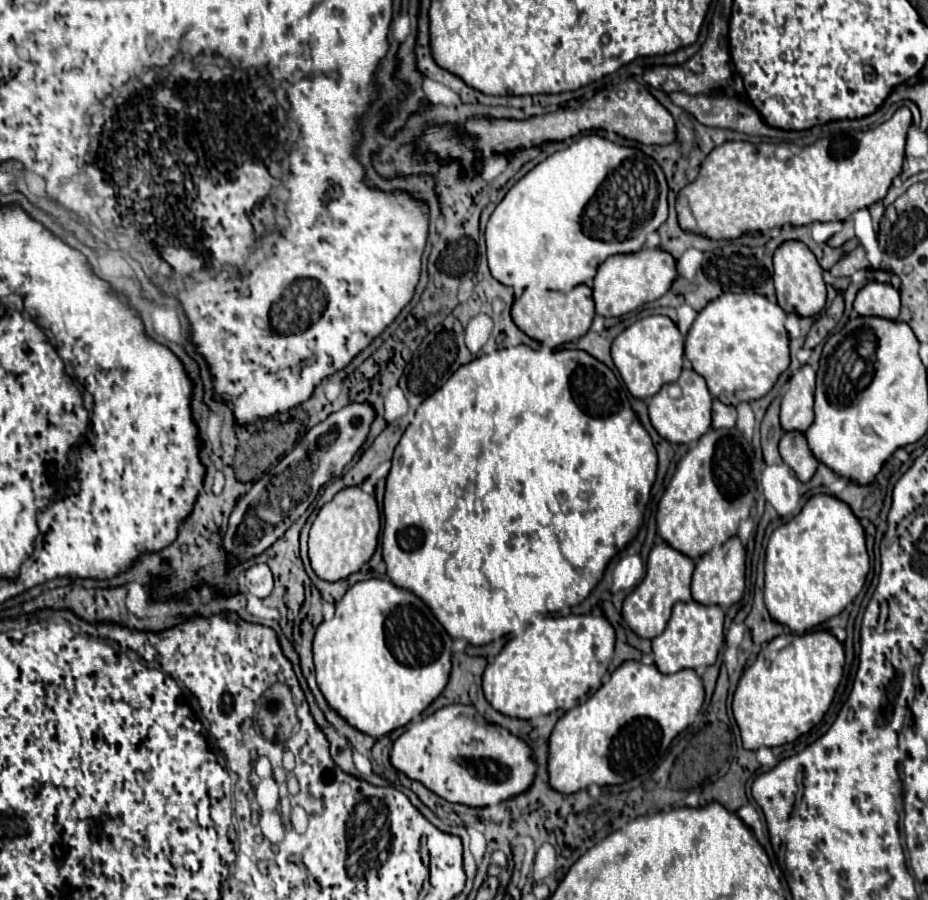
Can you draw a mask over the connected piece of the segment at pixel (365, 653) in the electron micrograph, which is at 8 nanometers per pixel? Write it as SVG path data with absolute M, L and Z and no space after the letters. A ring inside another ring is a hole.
M384 579L360 581L338 601L332 621L324 621L314 637L316 679L328 705L364 735L382 737L418 717L446 687L450 677L450 635L430 609L410 591Z

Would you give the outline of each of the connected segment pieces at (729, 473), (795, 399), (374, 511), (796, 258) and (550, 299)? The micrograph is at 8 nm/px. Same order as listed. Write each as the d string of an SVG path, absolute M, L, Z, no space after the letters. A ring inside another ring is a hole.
M710 429L704 433L698 443L680 459L672 481L668 483L662 499L658 501L656 525L664 543L680 551L690 559L700 559L702 555L716 551L730 537L738 533L738 525L748 519L754 503L756 481L752 475L752 447L736 429Z
M810 365L798 369L790 379L790 389L786 391L780 407L780 427L786 433L806 433L814 421L814 379L816 373Z
M360 487L354 489L342 489L342 493L336 493L336 497L330 501L330 505L324 505L312 523L310 539L308 539L308 557L314 573L324 581L340 581L348 575L360 571L360 567L374 555L378 545L378 533L380 533L380 513L374 495L364 493Z
M800 241L782 243L774 253L774 287L778 305L786 313L794 313L800 317L814 317L826 305L826 283L822 279L822 267L816 257L808 251L808 247Z
M578 285L572 291L536 291L526 289L520 299L512 305L512 321L520 331L530 339L538 341L544 347L560 347L572 339L582 337L594 319L594 299L588 285Z

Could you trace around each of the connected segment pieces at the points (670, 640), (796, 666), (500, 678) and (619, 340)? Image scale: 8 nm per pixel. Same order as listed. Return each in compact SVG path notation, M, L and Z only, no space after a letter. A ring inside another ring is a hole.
M696 601L676 603L664 633L652 639L654 665L664 675L672 675L682 669L708 667L716 663L722 643L724 643L724 609L722 607L716 607L716 605L706 607Z
M828 631L782 635L762 645L754 665L742 673L732 701L744 749L778 747L808 733L830 709L842 671L844 647Z
M568 615L568 617L538 617L530 623L524 635L508 641L500 655L488 663L482 679L486 701L502 715L514 719L536 719L540 715L568 709L584 699L590 691L602 685L602 677L608 671L614 653L614 629L606 617L594 615Z
M650 315L626 331L622 331L612 343L612 359L614 365L626 383L628 391L636 399L648 399L660 391L662 385L674 383L682 371L682 355L684 355L684 337L672 319L664 315Z

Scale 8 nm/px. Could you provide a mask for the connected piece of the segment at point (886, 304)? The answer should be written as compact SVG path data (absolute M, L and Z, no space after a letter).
M872 281L858 291L854 301L854 311L862 317L874 315L896 321L900 313L900 293L888 283Z

